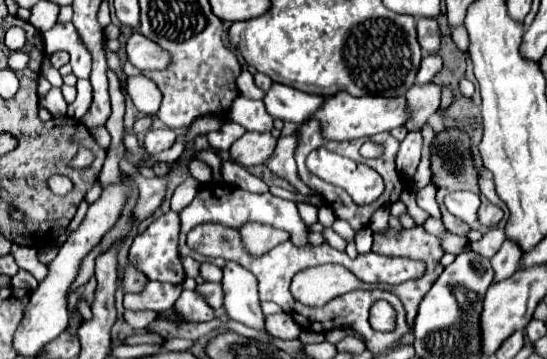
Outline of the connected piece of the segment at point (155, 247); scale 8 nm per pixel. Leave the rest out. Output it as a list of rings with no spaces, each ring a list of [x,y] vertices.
[[[168,211],[168,213],[160,215],[158,219],[154,219],[148,225],[146,231],[136,235],[128,253],[128,262],[137,269],[142,269],[146,275],[150,275],[152,281],[166,281],[166,283],[180,285],[186,279],[186,273],[184,273],[184,265],[182,265],[182,259],[178,253],[178,235],[180,235],[178,213]]]

